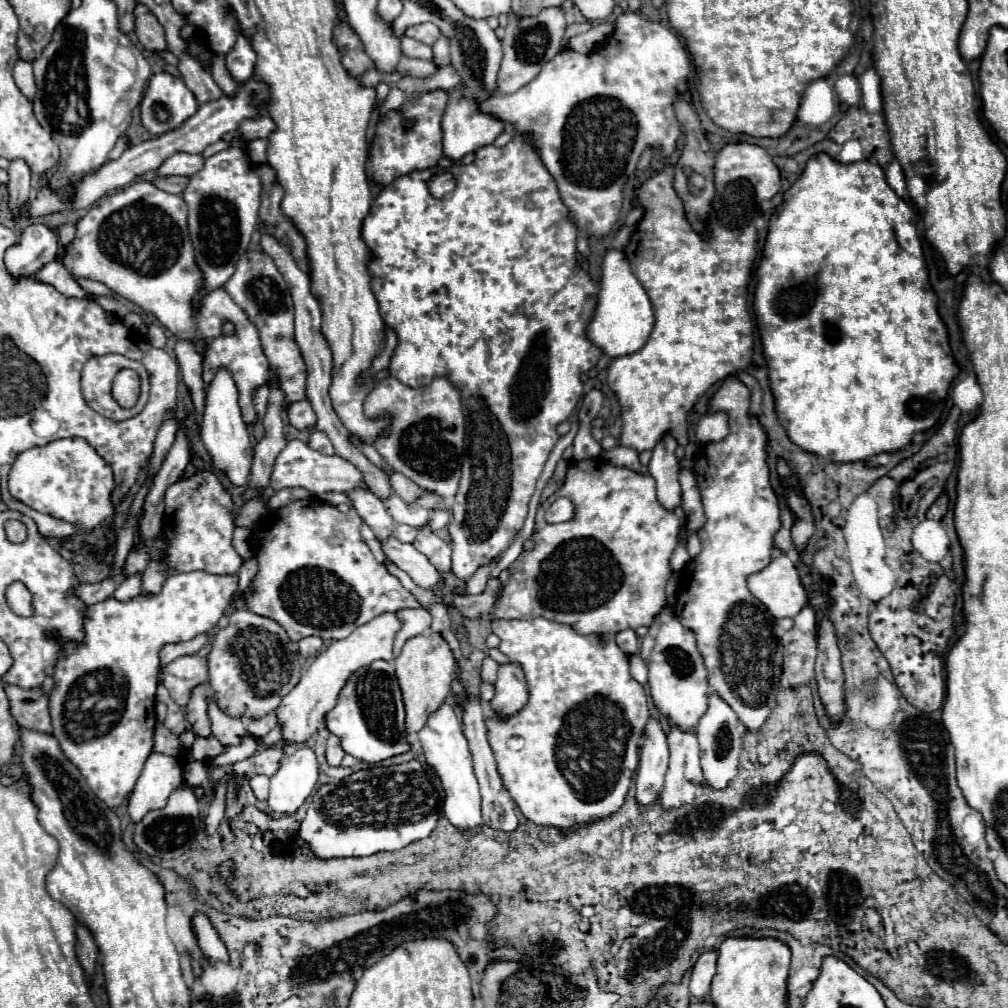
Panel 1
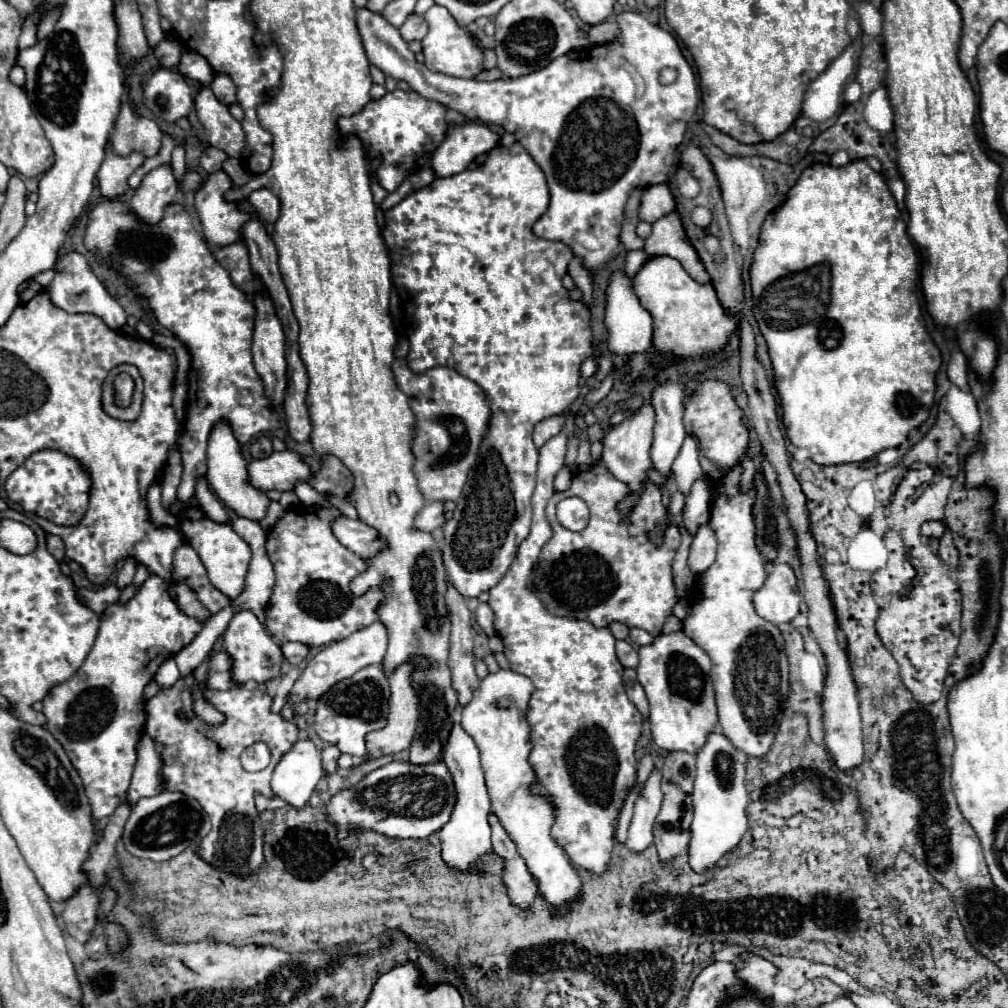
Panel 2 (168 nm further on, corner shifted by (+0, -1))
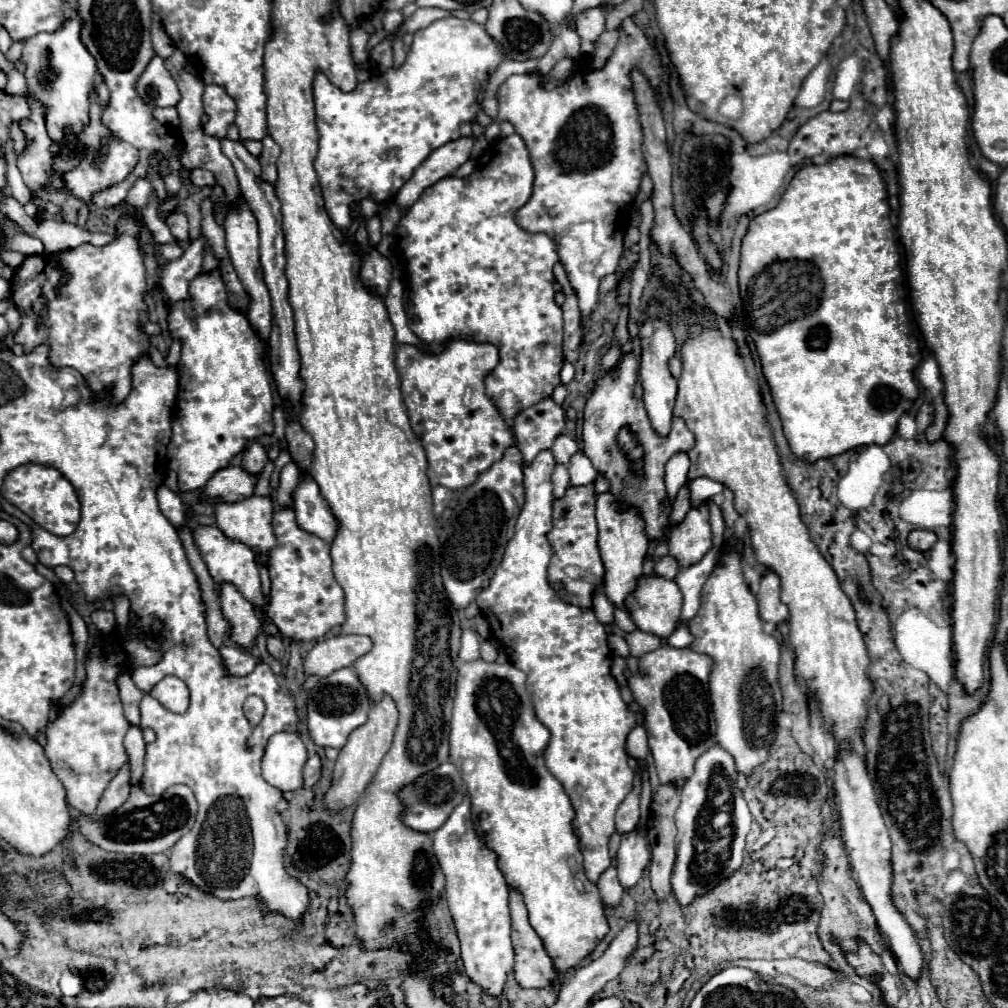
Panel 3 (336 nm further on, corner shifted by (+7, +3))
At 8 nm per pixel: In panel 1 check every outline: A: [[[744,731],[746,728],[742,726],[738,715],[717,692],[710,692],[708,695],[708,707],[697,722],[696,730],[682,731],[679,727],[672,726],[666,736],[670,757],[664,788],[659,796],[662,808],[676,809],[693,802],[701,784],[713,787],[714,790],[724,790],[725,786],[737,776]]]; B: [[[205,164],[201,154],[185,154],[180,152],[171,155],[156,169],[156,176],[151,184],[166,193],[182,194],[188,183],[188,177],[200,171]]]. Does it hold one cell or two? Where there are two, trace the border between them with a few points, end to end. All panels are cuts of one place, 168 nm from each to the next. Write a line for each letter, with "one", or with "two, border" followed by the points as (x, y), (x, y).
A: two, border (696, 730), (699, 757), (702, 783)
B: two, border (156, 176), (183, 175), (187, 178)

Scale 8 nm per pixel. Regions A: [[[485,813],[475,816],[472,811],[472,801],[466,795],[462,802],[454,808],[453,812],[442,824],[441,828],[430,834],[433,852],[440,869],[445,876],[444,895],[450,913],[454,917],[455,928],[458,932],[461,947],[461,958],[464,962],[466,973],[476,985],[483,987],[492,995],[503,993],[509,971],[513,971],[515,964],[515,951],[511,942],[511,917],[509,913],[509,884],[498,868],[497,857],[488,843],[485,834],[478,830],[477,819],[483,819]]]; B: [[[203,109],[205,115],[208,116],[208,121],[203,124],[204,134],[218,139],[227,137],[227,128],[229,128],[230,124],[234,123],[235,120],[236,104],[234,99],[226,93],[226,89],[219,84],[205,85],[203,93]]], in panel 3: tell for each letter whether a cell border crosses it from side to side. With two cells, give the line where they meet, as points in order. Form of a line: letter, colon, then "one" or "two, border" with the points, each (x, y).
A: one
B: one

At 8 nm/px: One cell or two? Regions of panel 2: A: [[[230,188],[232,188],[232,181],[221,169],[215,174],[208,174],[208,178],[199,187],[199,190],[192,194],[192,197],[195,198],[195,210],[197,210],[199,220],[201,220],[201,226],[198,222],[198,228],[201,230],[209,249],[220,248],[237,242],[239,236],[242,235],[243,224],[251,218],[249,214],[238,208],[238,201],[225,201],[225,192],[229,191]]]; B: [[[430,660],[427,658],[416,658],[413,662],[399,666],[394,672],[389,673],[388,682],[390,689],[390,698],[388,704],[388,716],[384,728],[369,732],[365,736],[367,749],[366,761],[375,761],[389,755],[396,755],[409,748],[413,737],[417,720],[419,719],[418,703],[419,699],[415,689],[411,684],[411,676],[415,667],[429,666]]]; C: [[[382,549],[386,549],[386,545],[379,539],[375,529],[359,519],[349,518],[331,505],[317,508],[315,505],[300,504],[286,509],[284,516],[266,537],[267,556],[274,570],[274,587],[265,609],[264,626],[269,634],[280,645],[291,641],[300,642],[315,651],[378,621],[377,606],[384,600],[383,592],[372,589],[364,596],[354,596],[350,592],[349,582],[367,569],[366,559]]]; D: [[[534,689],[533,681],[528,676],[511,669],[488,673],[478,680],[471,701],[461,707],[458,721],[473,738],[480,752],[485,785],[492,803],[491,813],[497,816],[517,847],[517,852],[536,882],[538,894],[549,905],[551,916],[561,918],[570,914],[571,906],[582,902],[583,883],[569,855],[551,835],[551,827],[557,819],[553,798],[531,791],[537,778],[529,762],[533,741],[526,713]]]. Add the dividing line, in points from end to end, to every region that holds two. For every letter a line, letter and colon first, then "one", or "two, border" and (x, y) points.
A: one
B: one
C: two, border (341, 514), (331, 523), (332, 533), (347, 548), (365, 559)
D: one

